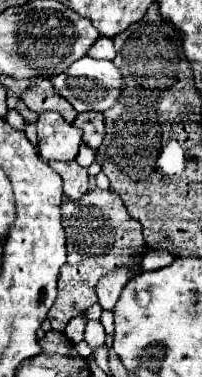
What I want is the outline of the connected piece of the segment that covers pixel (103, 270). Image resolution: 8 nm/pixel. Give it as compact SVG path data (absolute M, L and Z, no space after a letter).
M93 188L77 202L65 198L65 202L61 204L61 214L61 224L67 234L67 262L61 266L59 296L51 306L47 318L53 330L63 332L71 318L85 314L89 306L97 304L97 280L119 266L133 266L135 252L139 252L145 242L141 234L141 224L127 214L123 202L111 190Z

